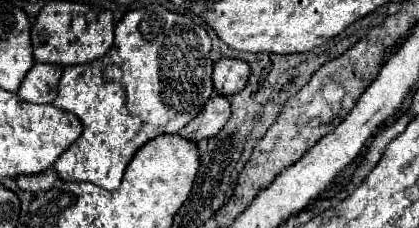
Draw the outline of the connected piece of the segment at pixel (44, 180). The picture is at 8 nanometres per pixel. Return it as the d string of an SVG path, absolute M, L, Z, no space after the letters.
M48 168L48 170L44 170L42 174L34 174L34 176L22 174L22 176L18 176L16 182L18 182L18 186L20 186L22 190L40 194L40 192L50 190L50 186L54 186L56 180L58 180L58 172L56 172L54 168Z

